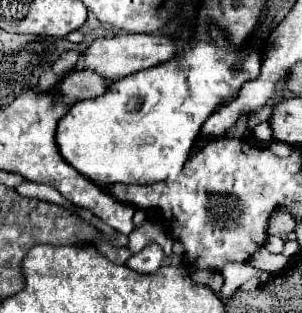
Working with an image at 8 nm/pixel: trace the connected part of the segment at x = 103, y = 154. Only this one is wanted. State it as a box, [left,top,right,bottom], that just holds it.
[55,26,263,188]

